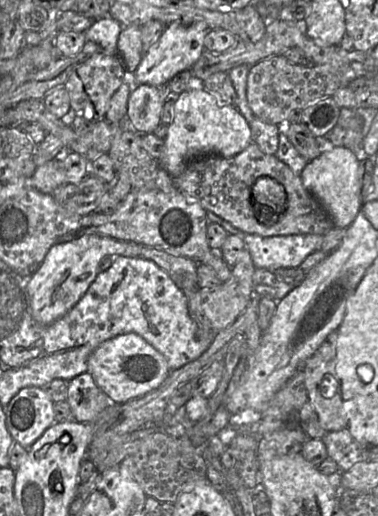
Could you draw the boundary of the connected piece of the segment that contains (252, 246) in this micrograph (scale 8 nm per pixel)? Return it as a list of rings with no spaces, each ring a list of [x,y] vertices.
[[[207,212],[207,216],[210,222],[221,225],[229,234],[243,239],[256,268],[297,268],[311,253],[320,250],[323,242],[323,236],[314,234],[270,237],[247,234],[213,212]]]

